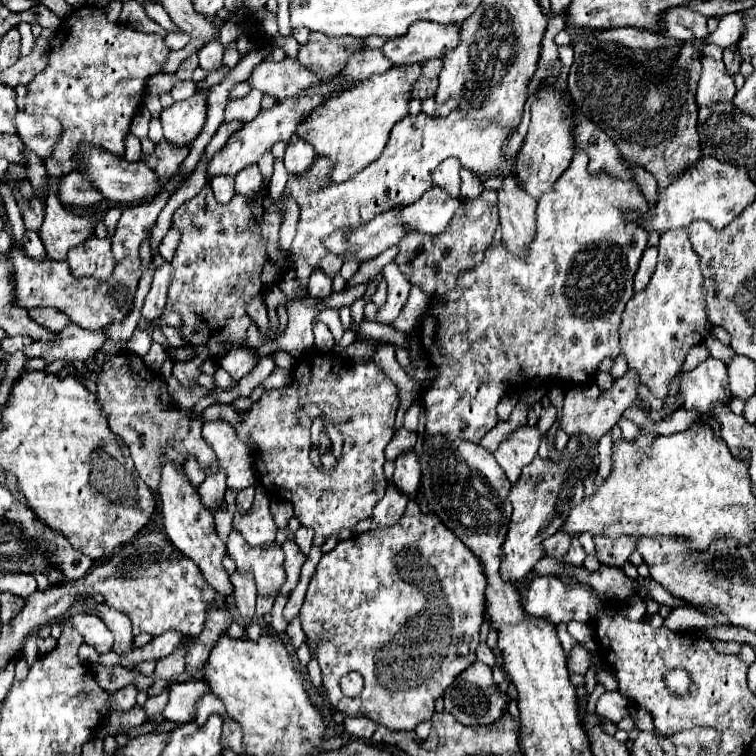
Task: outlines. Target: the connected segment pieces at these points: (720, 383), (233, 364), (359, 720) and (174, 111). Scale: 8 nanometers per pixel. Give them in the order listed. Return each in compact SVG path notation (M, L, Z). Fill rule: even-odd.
M712 357L704 363L698 363L698 367L684 371L678 387L678 391L684 395L684 409L700 413L712 411L716 401L726 403L726 389L726 365Z
M232 347L228 353L220 359L220 367L228 371L232 381L240 381L246 373L250 373L256 367L258 359L252 355L248 347Z
M362 715L346 717L346 721L344 721L346 733L350 733L354 739L370 739L374 735L376 727L378 725L374 721L370 721L368 717L362 717Z
M196 91L190 99L174 103L172 107L162 111L162 127L164 127L164 137L172 145L188 145L198 137L206 123L206 97L202 91Z

